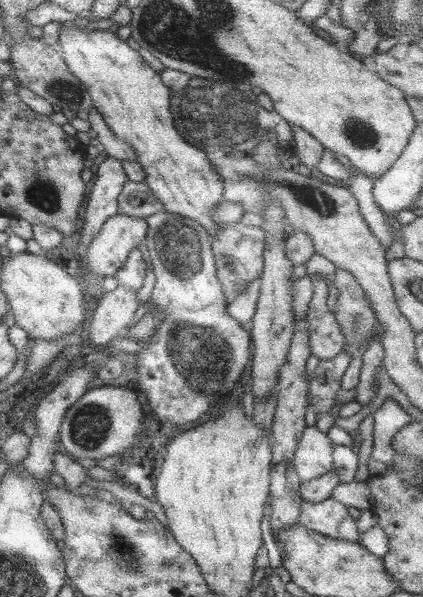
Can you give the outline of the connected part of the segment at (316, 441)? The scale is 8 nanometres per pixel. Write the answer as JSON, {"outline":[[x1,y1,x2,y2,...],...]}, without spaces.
{"outline":[[306,426,300,437,294,467,302,482,323,476,334,468,331,453,335,444,326,432,321,432,316,426]]}

